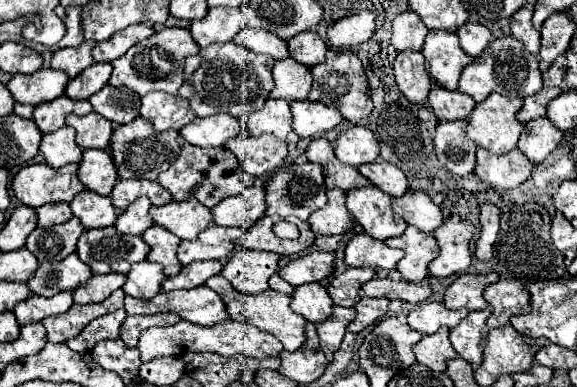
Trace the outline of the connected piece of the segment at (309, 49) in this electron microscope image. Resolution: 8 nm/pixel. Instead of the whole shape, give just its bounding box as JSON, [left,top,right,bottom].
[289,32,327,66]

